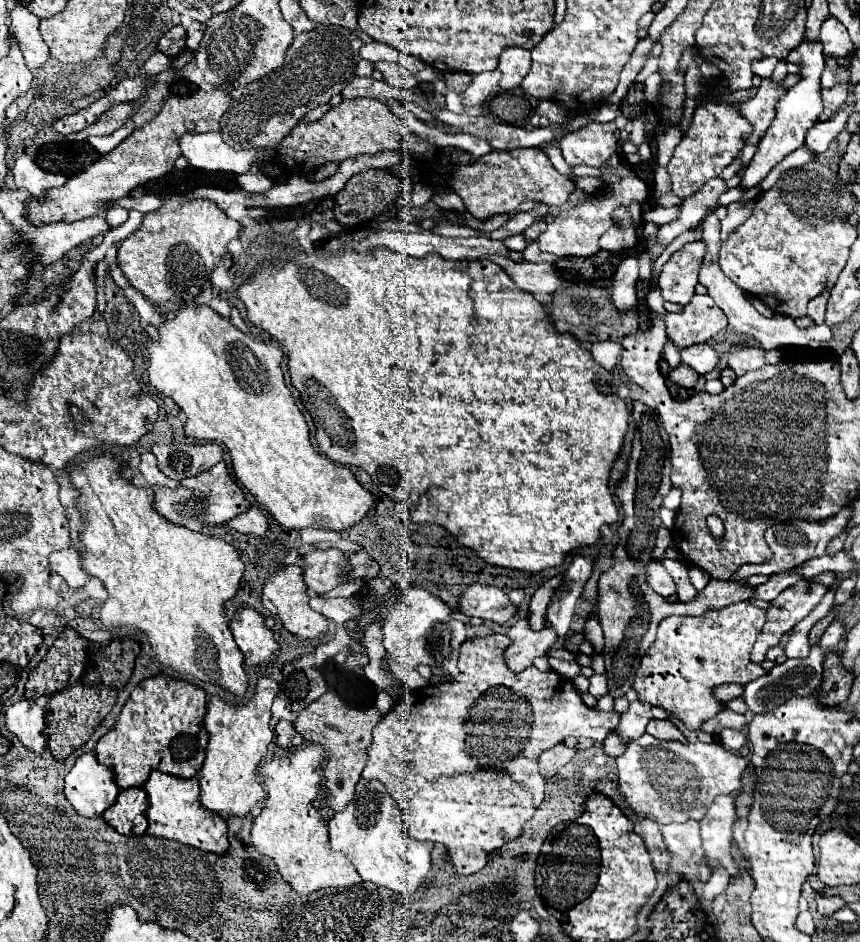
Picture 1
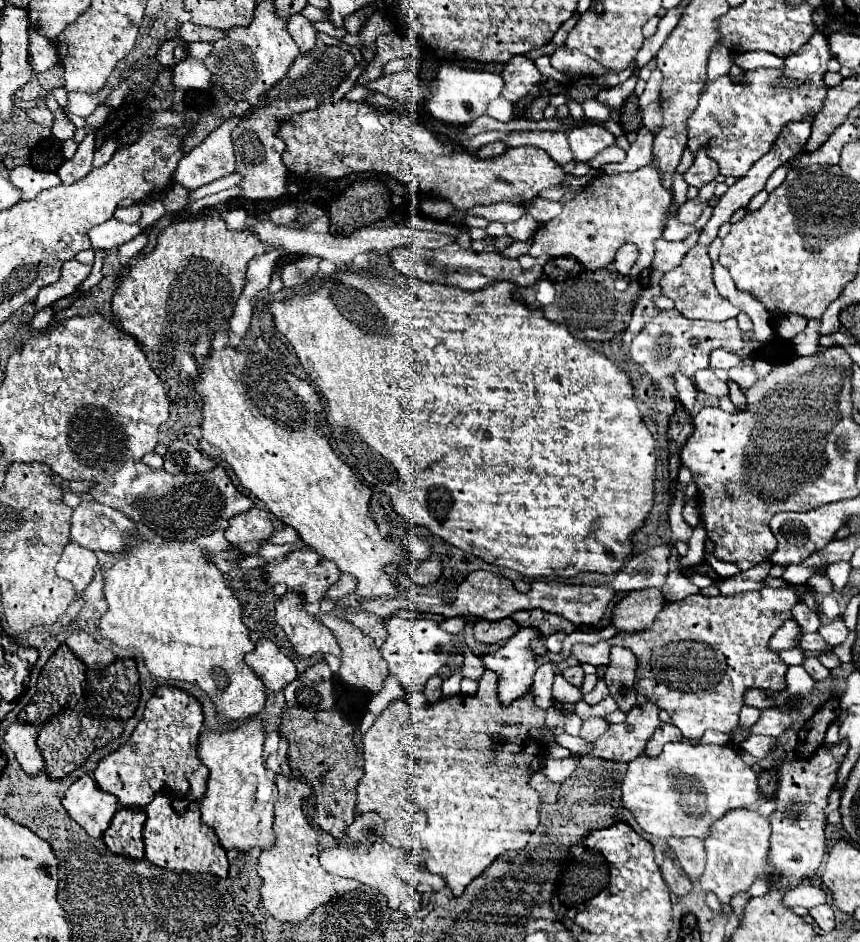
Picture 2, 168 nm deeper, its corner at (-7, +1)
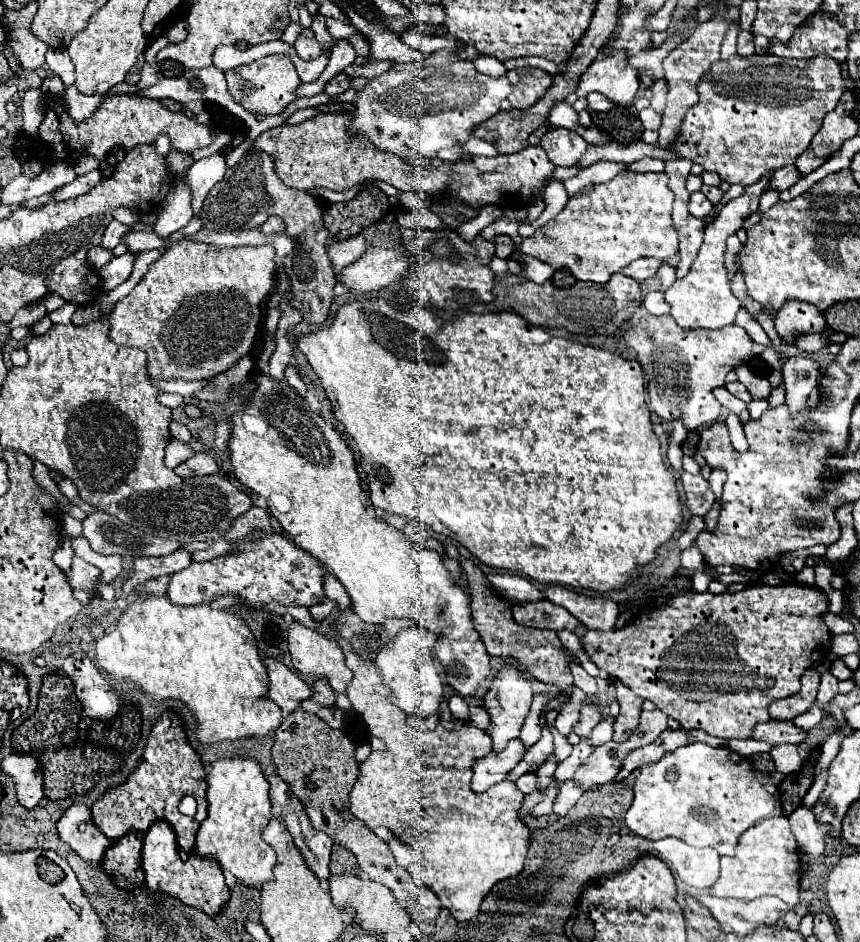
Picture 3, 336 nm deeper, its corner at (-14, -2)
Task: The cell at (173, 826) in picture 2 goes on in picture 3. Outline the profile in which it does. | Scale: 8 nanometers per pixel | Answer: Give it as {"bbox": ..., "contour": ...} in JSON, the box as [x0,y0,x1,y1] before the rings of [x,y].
{"bbox":[143,819,229,915],"contour":[[[163,819],[155,821],[143,839],[143,871],[145,871],[145,885],[149,887],[151,895],[157,897],[157,891],[163,891],[171,897],[181,899],[183,903],[205,911],[207,915],[219,913],[221,905],[229,899],[229,887],[223,877],[223,869],[215,865],[215,861],[207,861],[197,853],[189,851],[187,861],[181,859],[177,847],[177,835],[169,823]]]}

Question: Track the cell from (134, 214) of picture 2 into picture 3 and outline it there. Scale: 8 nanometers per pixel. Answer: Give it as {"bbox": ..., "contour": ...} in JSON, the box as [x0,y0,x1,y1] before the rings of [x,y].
{"bbox":[101,219,131,251],"contour":[[[113,219],[113,221],[107,225],[107,229],[105,229],[101,247],[103,247],[103,249],[109,249],[109,251],[115,249],[115,247],[121,243],[121,235],[127,233],[127,231],[131,231],[131,225],[125,225],[125,223]]]}

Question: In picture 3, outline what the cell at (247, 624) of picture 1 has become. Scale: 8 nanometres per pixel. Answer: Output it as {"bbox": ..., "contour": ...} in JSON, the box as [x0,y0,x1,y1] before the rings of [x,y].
{"bbox":[265,657,311,711],"contour":[[[267,657],[265,667],[267,667],[267,677],[269,677],[267,697],[273,699],[281,709],[295,711],[303,699],[311,697],[309,685],[285,663],[273,657]]]}

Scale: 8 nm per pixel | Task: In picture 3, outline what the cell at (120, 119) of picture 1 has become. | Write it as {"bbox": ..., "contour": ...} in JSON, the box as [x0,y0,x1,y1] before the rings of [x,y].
{"bbox":[55,169,103,201],"contour":[[[95,169],[95,171],[87,173],[87,175],[81,175],[81,177],[77,177],[73,183],[57,189],[55,199],[57,199],[57,201],[65,201],[65,199],[69,199],[69,197],[83,195],[83,193],[87,193],[91,187],[95,187],[101,179],[103,179],[103,173],[101,173],[99,169]]]}

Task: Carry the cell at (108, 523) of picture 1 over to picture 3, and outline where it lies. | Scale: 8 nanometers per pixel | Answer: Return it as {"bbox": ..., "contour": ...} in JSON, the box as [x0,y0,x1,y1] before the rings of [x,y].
{"bbox":[95,595,283,743],"contour":[[[139,595],[131,603],[126,597],[117,601],[121,607],[119,625],[113,633],[103,635],[95,645],[99,667],[111,679],[133,679],[139,681],[141,689],[153,699],[171,697],[191,705],[199,721],[197,737],[201,743],[261,737],[273,733],[279,727],[283,719],[281,709],[265,697],[267,671],[259,657],[255,637],[249,625],[237,613],[231,613],[227,609],[213,609],[211,601],[205,601],[203,605],[171,605],[171,601],[167,601],[167,595]]]}

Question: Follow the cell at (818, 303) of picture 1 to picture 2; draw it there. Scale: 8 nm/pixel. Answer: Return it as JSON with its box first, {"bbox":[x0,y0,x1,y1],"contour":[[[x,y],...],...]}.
{"bbox":[792,320,820,358],"contour":[[[810,320],[806,330],[796,334],[792,338],[792,348],[794,348],[794,354],[800,358],[800,356],[812,356],[818,352],[818,328],[820,328],[820,320]]]}

